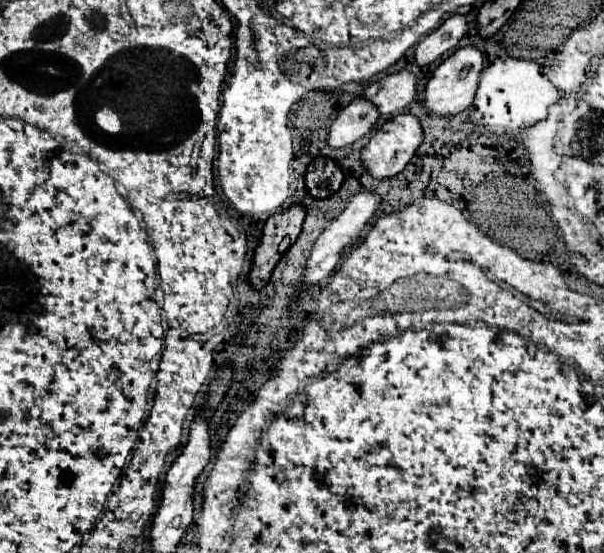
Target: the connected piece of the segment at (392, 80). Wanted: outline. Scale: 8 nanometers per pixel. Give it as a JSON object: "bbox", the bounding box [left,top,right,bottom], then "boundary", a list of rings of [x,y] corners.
{"bbox":[364,68,418,118],"boundary":[[[404,68],[400,72],[388,74],[376,82],[372,82],[366,90],[364,96],[368,96],[370,102],[374,102],[384,118],[396,114],[398,110],[406,108],[414,96],[416,96],[416,82],[418,76]]]}

